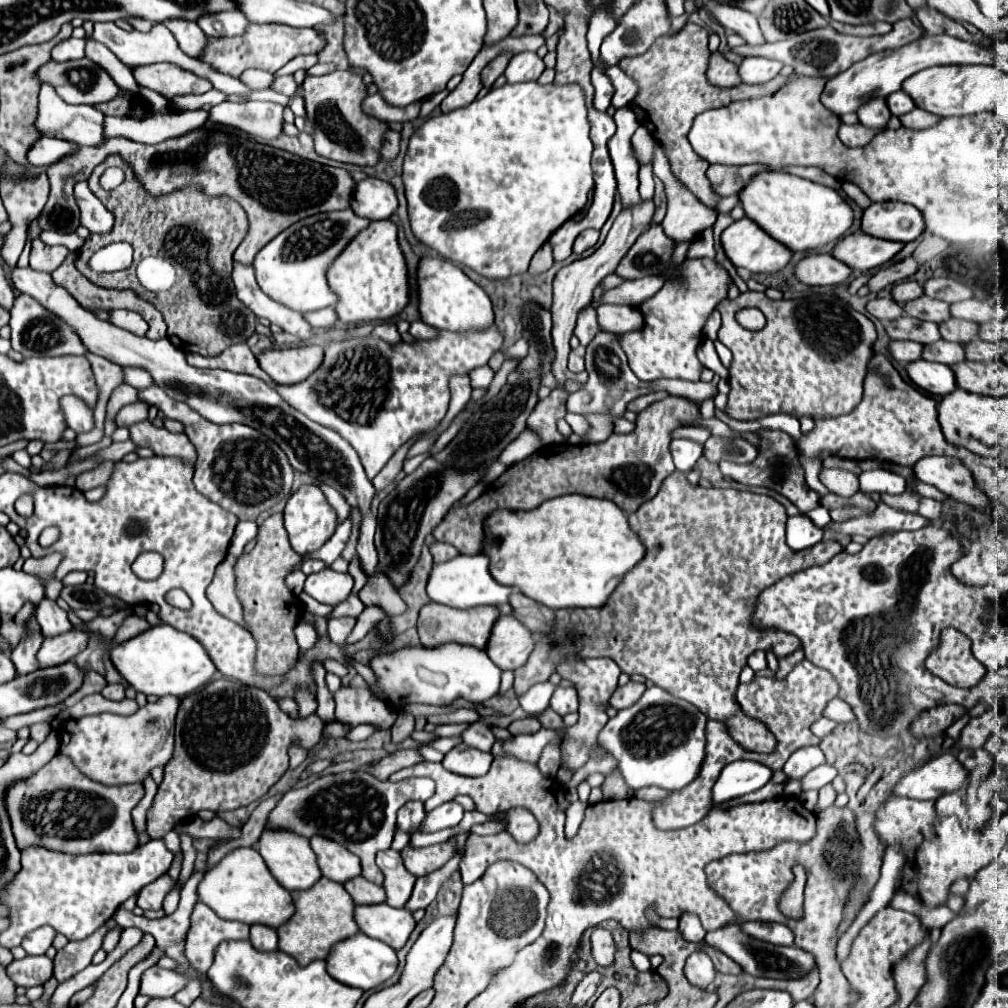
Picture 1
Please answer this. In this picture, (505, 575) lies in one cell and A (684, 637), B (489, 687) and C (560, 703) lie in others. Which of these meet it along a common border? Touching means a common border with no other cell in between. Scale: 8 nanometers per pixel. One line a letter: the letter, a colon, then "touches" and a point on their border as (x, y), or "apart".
A: touches (624, 575)
B: apart
C: apart

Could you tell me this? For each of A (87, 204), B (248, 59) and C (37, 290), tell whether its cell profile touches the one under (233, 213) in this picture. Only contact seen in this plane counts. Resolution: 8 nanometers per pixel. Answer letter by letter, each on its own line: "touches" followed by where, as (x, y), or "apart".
A: touches (106, 208)
B: apart
C: touches (175, 346)

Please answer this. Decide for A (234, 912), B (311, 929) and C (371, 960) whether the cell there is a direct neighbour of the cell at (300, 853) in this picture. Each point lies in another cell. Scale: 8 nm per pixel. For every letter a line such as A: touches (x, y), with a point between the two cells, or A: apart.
A: touches (270, 870)
B: touches (307, 888)
C: apart

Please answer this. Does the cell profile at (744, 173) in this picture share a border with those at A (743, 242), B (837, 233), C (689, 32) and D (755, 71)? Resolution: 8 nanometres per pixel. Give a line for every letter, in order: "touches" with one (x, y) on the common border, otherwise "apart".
A: apart
B: touches (754, 177)
C: touches (711, 182)
D: apart

